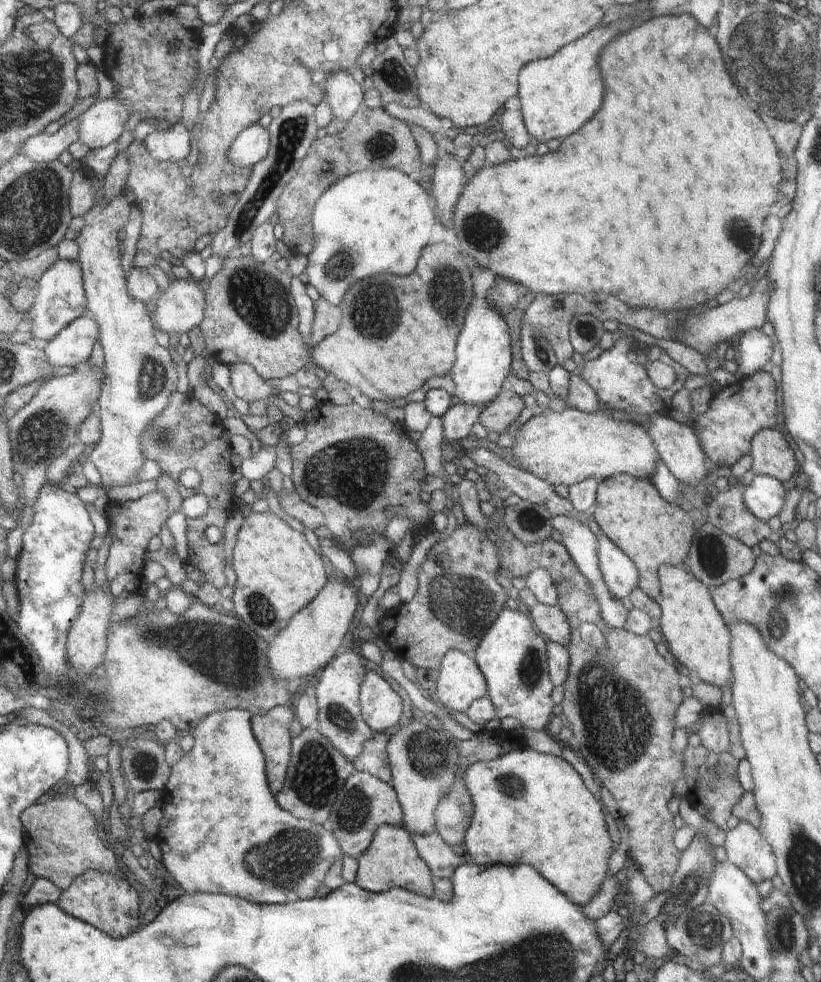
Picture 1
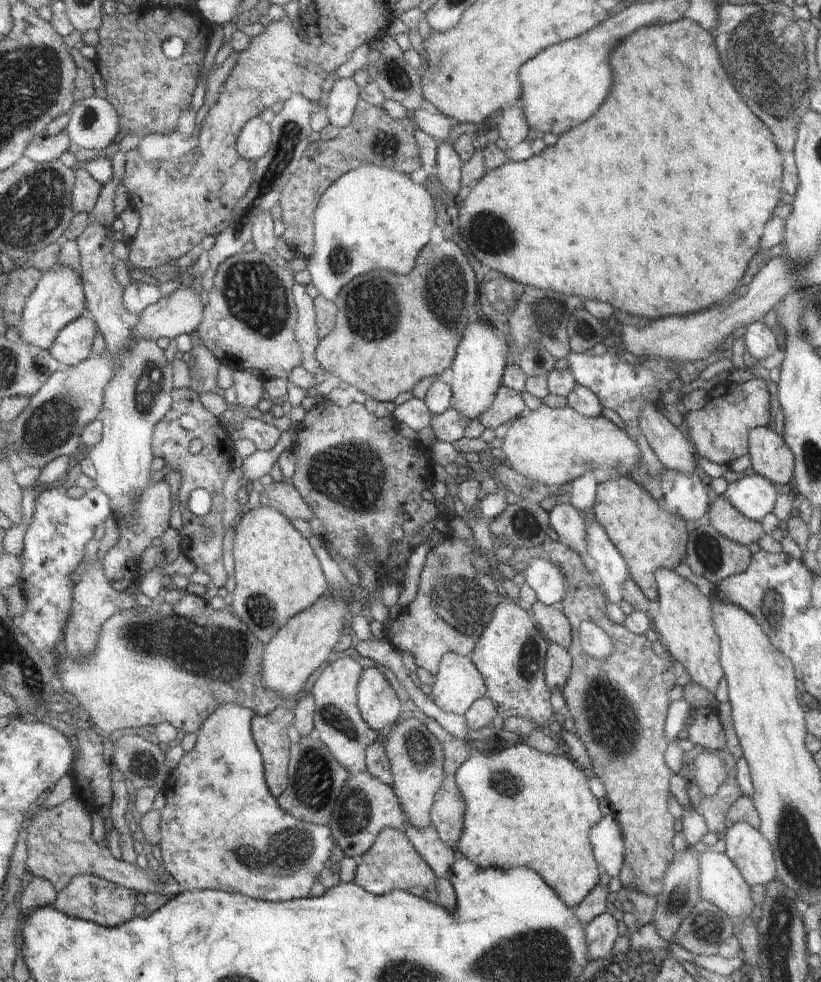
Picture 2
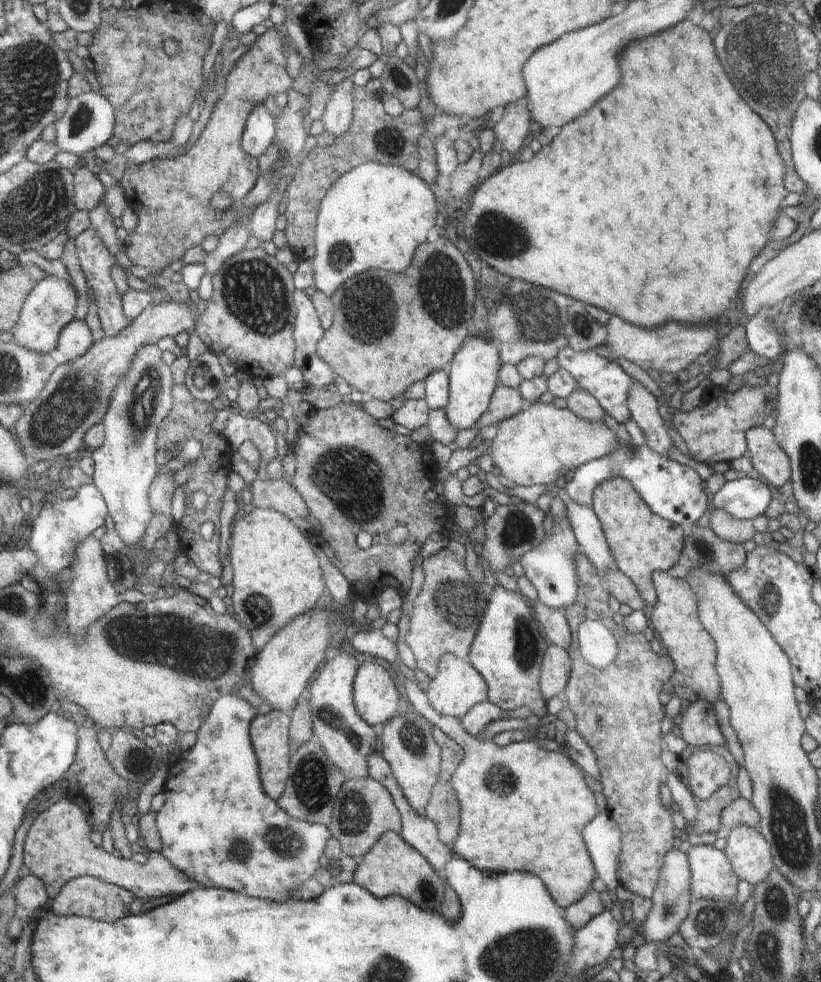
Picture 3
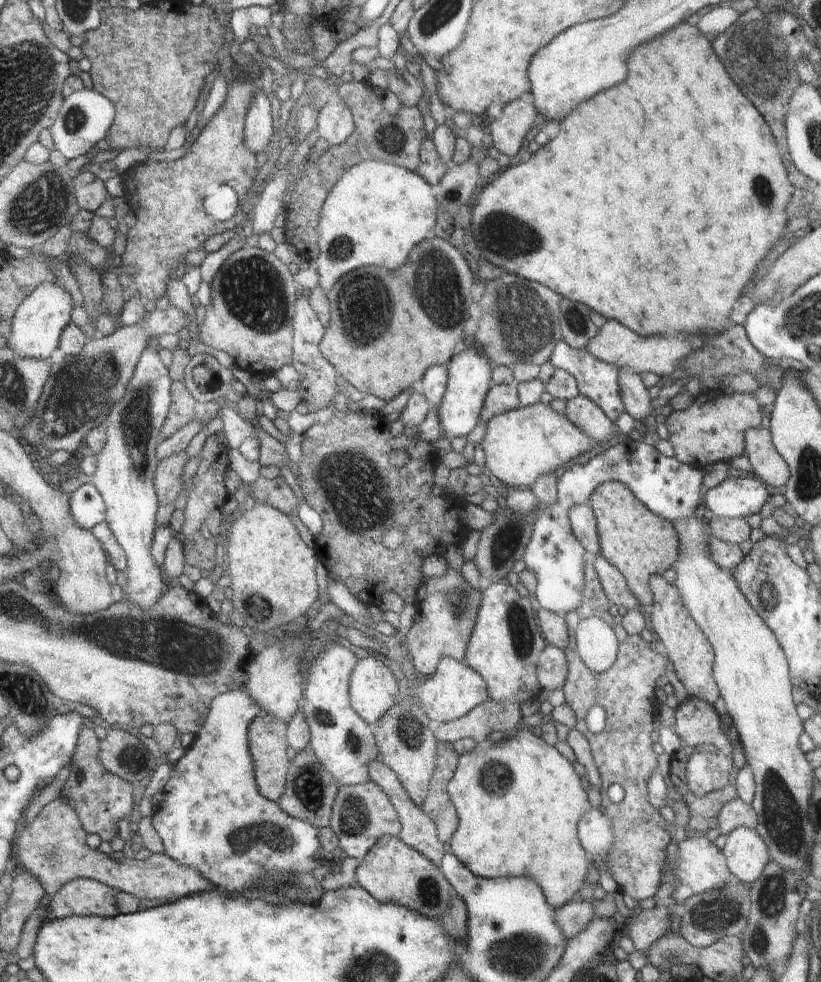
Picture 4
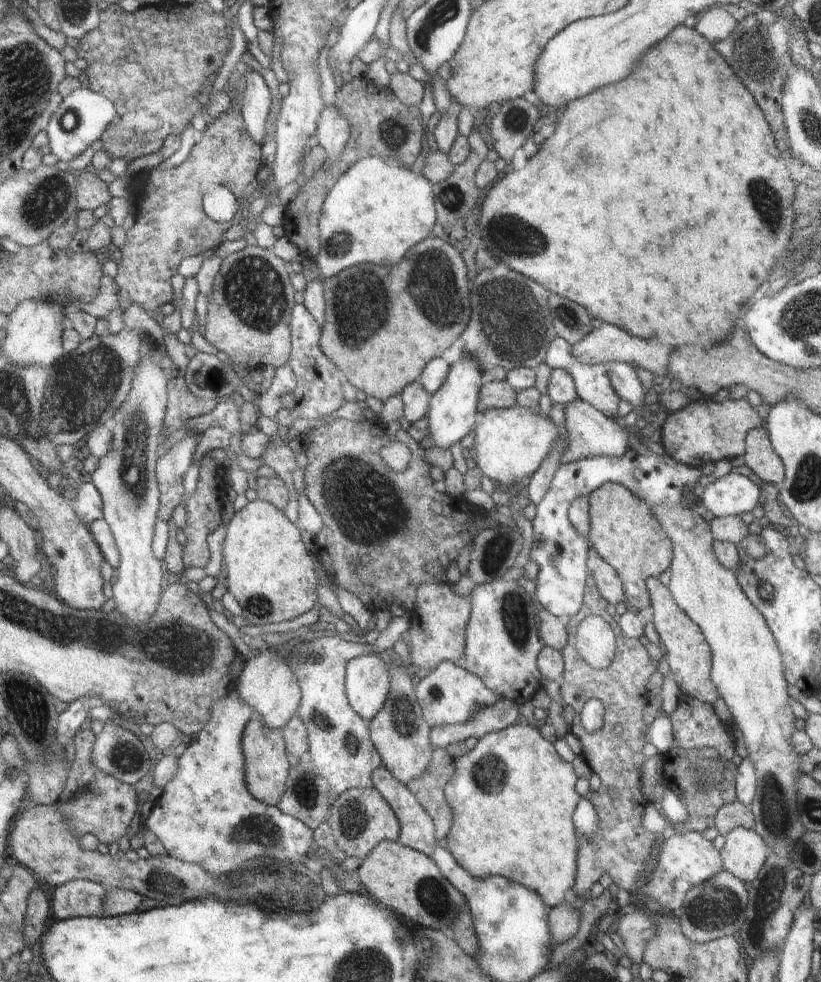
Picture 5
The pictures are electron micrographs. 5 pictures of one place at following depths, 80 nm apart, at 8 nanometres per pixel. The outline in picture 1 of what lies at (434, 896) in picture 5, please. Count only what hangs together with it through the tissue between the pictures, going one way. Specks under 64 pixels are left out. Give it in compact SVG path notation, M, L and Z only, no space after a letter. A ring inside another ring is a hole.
M383 824L375 832L370 847L357 859L357 877L355 883L360 888L373 893L383 893L391 888L400 887L419 893L425 897L435 894L434 874L416 848L414 837L404 826Z

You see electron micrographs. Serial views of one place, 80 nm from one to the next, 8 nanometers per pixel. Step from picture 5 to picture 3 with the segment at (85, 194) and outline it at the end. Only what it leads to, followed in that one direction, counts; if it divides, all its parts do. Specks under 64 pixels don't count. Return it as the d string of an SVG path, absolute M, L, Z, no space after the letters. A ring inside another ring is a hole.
M81 163L75 170L76 208L90 212L99 206L107 191L104 184L84 164Z

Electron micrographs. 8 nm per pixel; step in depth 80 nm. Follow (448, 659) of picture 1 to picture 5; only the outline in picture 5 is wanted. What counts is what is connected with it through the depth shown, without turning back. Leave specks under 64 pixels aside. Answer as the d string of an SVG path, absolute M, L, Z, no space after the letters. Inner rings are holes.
M444 661L439 667L434 668L432 671L425 671L421 673L421 680L416 686L416 697L419 700L419 705L422 706L423 718L427 721L427 724L431 728L436 727L451 727L454 725L461 725L462 722L470 720L480 708L486 708L486 706L494 705L499 699L491 692L490 689L484 685L484 682L480 680L478 676L467 672L461 665L454 665L452 662Z

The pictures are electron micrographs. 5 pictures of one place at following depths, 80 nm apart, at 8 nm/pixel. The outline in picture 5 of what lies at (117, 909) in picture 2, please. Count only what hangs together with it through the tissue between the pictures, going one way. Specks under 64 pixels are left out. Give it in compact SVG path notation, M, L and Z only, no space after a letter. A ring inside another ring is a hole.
M77 879L56 887L54 914L59 921L76 917L100 917L106 889L96 882Z

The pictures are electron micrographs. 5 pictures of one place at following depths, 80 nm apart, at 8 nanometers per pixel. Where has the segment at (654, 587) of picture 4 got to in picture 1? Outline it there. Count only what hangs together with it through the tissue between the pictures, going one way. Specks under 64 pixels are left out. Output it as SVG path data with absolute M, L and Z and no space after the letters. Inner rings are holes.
M663 564L659 568L659 581L662 584L662 598L658 602L661 608L661 615L658 621L655 622L656 627L661 632L662 640L668 645L668 650L674 660L678 660L680 664L684 664L695 677L700 677L701 681L714 686L733 686L734 684L734 669L731 665L731 633L723 615L717 606L714 606L715 601L710 598L706 586L699 577L694 576L694 573L684 571L682 567Z

